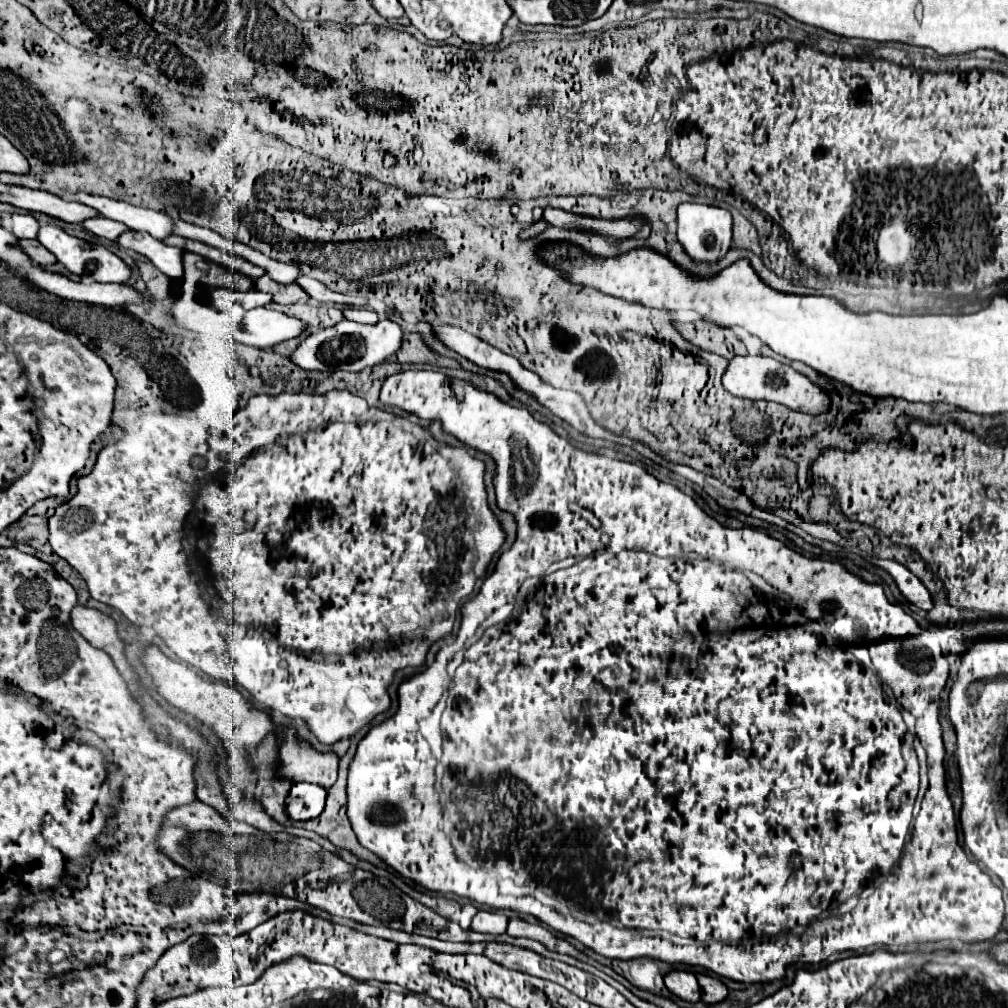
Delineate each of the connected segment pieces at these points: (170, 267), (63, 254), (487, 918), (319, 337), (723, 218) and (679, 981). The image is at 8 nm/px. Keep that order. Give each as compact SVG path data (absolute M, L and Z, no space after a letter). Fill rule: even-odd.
M126 230L116 240L122 248L134 250L142 256L146 256L162 274L168 278L180 278L182 276L182 250L166 246L164 242L148 236L146 232L132 232Z
M46 224L46 226L40 226L40 232L36 236L36 240L56 256L56 260L60 264L64 264L64 268L76 276L90 276L92 280L96 282L126 282L130 278L130 268L116 256L112 254L110 250L106 250L104 246L100 244L88 244L80 238L74 238L70 234L66 234L62 228L54 226L54 224Z
M479 911L473 918L471 930L486 932L486 934L504 934L508 926L508 918L504 914L494 914L489 911Z
M342 320L330 328L312 332L302 344L288 356L302 370L348 370L360 372L368 366L376 366L392 356L402 342L402 328L390 320L380 320L374 326Z
M680 204L678 208L678 242L696 262L716 264L732 246L732 216L728 210L706 204Z
M674 970L670 974L666 974L664 978L666 988L678 996L684 1002L698 1002L700 1000L700 986L696 982L696 976L692 972L682 972L682 970Z

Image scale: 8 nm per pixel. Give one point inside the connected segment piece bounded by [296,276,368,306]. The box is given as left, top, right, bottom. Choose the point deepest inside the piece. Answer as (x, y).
(317, 290)

